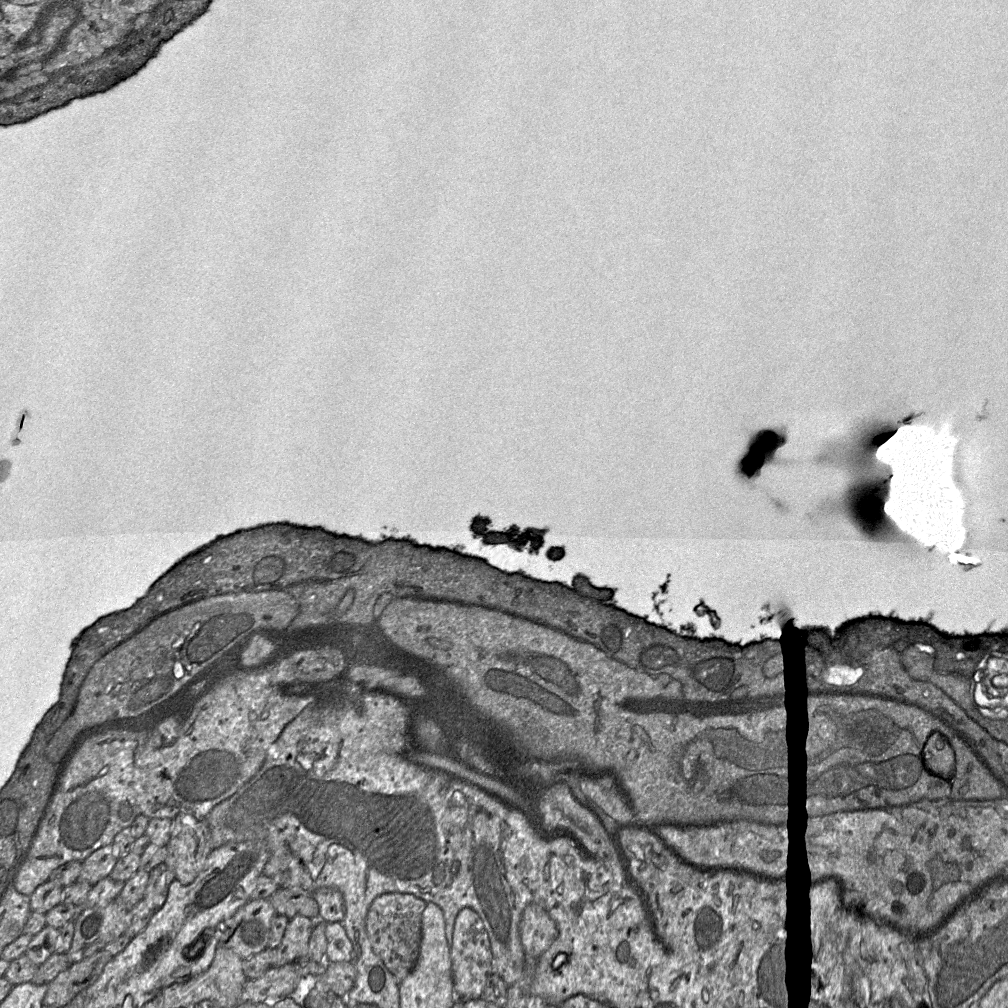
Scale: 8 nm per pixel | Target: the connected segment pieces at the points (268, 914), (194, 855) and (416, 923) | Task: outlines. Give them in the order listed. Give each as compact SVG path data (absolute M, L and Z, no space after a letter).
M250 899L228 921L222 931L220 945L230 948L243 960L267 948L270 935L271 922L277 914L269 899Z
M190 811L180 812L172 819L172 830L166 846L165 862L182 884L192 883L214 849L207 819Z
M388 892L376 897L369 907L366 932L372 950L399 982L409 975L418 959L426 904L413 894Z

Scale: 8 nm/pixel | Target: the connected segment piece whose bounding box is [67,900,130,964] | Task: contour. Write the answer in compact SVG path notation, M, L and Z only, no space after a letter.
M118 900L84 909L73 920L74 935L67 952L71 964L94 955L125 934L129 923L130 910Z

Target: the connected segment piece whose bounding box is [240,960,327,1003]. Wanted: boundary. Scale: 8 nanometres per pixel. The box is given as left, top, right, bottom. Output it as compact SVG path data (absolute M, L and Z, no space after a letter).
M297 960L284 966L271 967L260 978L247 979L240 1002L262 1003L290 996L297 985L319 976L325 970L326 963Z

